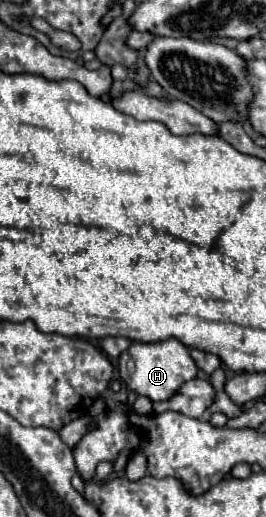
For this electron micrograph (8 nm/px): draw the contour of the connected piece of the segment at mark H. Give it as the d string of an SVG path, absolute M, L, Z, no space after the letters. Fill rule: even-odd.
M169 338L165 342L157 342L157 344L143 344L143 342L131 342L131 346L125 350L125 354L119 360L119 372L121 378L127 382L127 386L137 392L143 394L147 398L155 400L167 400L183 382L193 380L197 376L197 366L189 356L189 350L177 340L177 338ZM125 360L133 360L135 370L129 374Z

